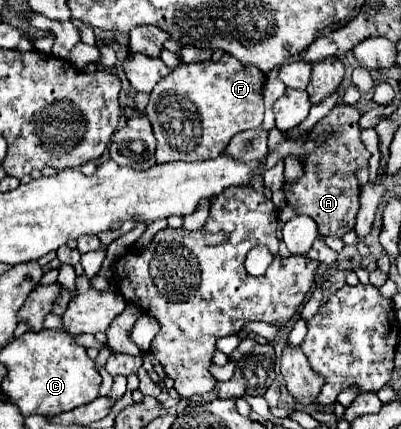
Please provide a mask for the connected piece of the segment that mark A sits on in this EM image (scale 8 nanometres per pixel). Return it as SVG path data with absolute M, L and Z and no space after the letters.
M335 104L331 112L321 118L315 128L311 130L311 136L327 134L327 140L315 150L305 156L303 164L303 176L293 182L293 186L285 186L285 196L289 206L297 214L307 214L317 222L321 236L337 236L341 238L349 230L355 228L355 216L359 212L359 196L361 196L361 184L357 180L357 170L369 166L369 150L363 146L359 138L359 110L349 104Z

